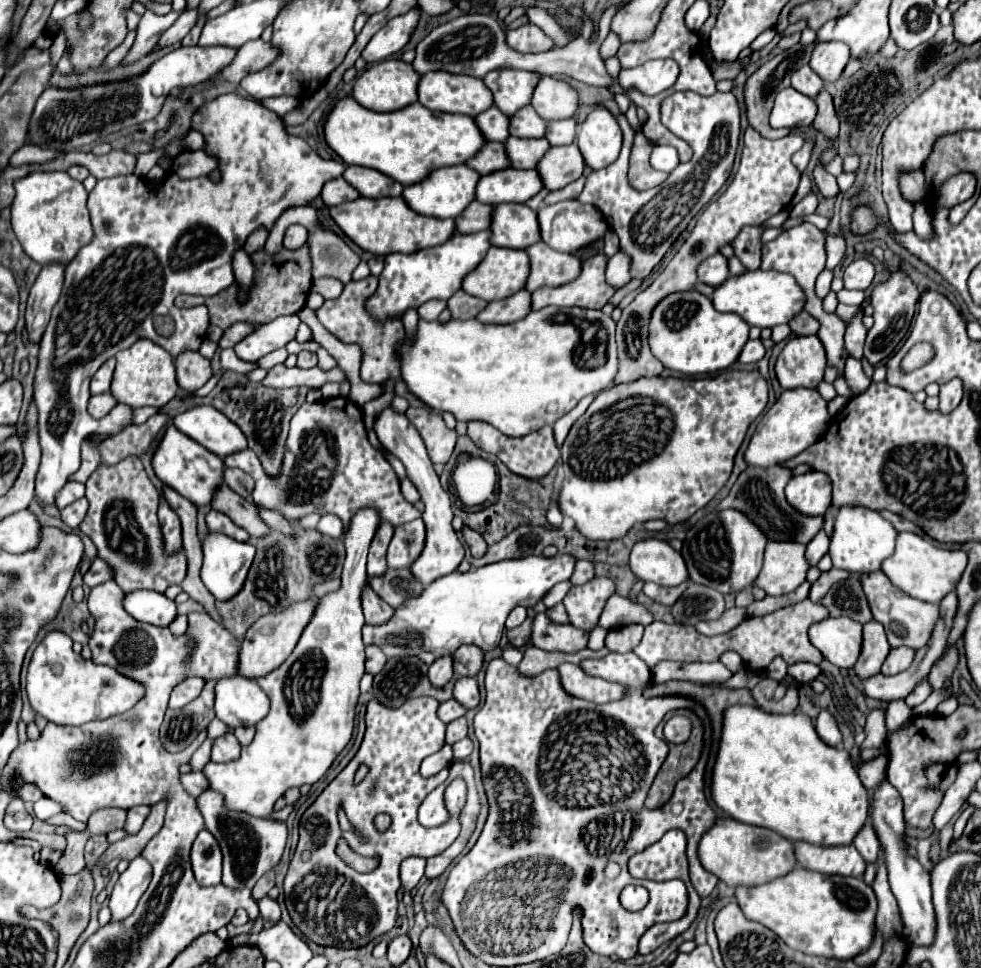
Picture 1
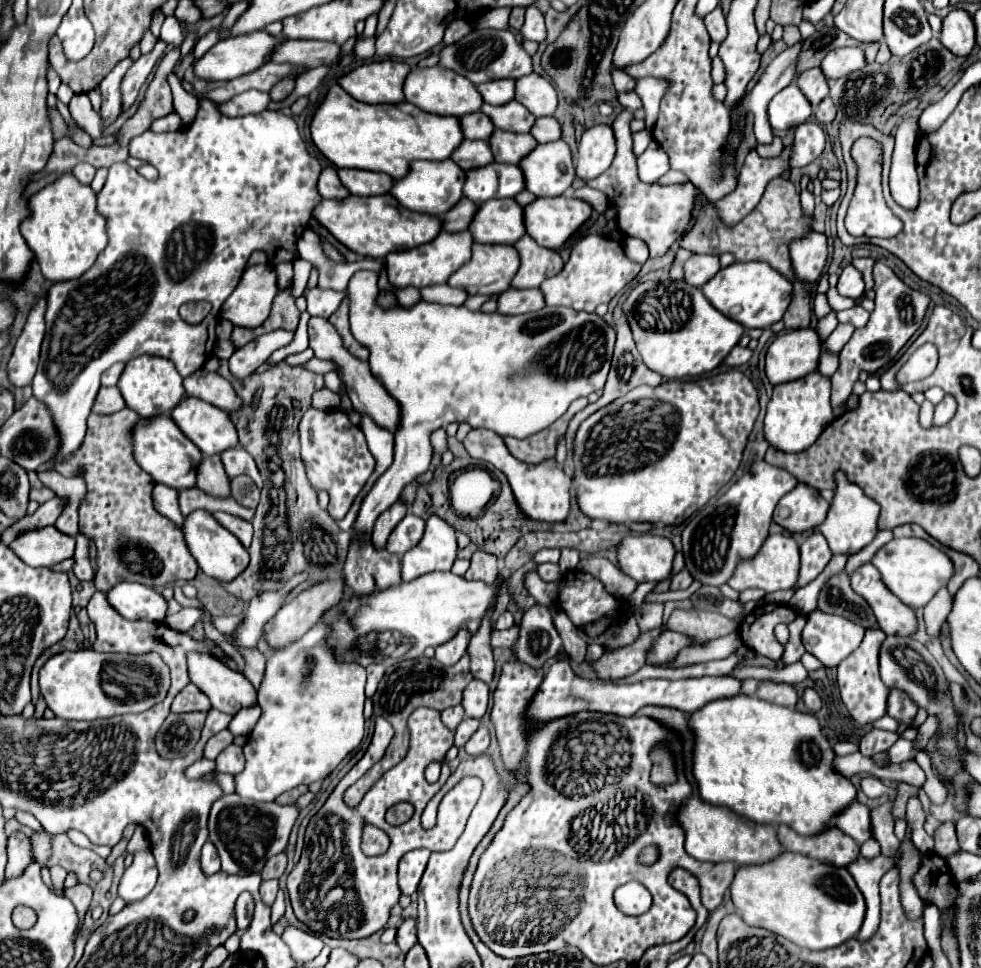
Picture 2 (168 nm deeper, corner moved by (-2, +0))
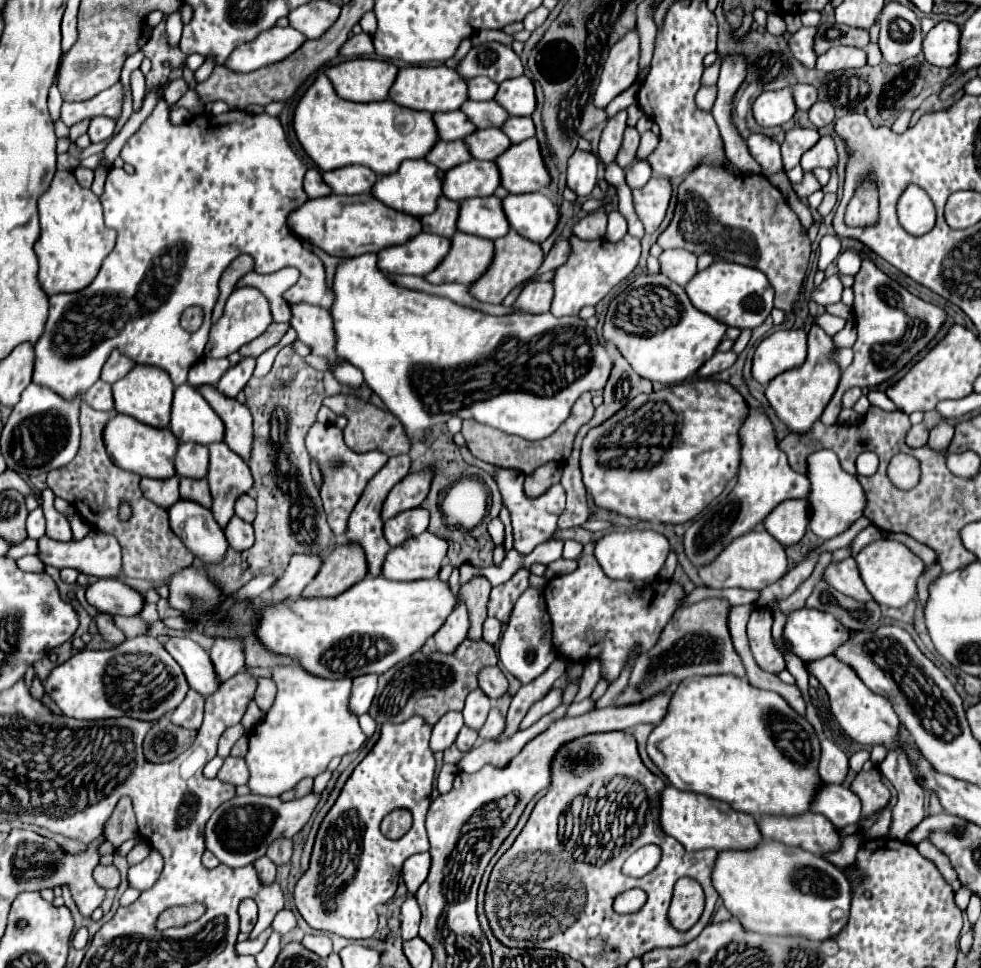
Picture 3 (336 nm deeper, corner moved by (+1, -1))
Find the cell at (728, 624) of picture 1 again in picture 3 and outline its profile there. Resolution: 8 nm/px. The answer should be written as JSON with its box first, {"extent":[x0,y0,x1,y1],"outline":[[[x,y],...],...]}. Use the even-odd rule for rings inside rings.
{"extent":[617,599,747,705],"outline":[[[705,599],[689,607],[677,609],[671,621],[661,631],[657,643],[637,659],[629,687],[619,697],[617,703],[623,705],[623,703],[643,701],[659,691],[665,691],[667,685],[671,683],[677,685],[683,679],[691,679],[691,677],[739,675],[745,679],[747,677],[745,667],[739,655],[735,653],[727,631],[727,609],[729,603],[725,599]]]}

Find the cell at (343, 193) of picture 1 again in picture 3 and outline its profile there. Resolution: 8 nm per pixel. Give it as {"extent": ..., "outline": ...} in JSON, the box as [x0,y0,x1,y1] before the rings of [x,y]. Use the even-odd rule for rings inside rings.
{"extent":[303,169,331,199],"outline":[[[309,169],[307,175],[305,175],[305,181],[303,181],[303,187],[305,187],[305,193],[313,199],[313,197],[327,197],[331,195],[331,187],[323,181],[321,173],[317,169]]]}

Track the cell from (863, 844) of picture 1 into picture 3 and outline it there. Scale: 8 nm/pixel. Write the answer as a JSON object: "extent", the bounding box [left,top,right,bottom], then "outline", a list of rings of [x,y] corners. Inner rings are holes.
{"extent":[813,785,861,831],"outline":[[[823,785],[813,801],[813,813],[825,815],[839,831],[859,823],[861,819],[861,799],[843,785]]]}

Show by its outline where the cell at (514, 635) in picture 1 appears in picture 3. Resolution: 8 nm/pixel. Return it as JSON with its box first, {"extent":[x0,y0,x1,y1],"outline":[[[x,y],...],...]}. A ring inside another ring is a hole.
{"extent":[369,639,497,725],"outline":[[[465,639],[453,655],[423,655],[421,651],[417,651],[417,655],[411,655],[409,659],[393,665],[389,671],[379,675],[379,689],[371,703],[369,715],[381,725],[403,723],[415,713],[425,717],[429,725],[435,725],[447,711],[463,709],[467,693],[477,687],[477,673],[487,665],[497,665],[497,653],[495,647],[491,643],[485,643],[483,639]]]}

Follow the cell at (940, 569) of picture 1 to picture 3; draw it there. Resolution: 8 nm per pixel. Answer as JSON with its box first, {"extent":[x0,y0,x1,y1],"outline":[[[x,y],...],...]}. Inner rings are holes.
{"extent":[855,539,925,607],"outline":[[[891,539],[873,541],[855,557],[855,561],[859,565],[859,573],[863,577],[863,583],[867,585],[869,593],[873,595],[873,599],[879,605],[905,607],[907,603],[911,603],[915,599],[917,579],[925,571],[925,563],[921,559],[917,559],[917,555],[913,555],[903,543],[891,541]]]}

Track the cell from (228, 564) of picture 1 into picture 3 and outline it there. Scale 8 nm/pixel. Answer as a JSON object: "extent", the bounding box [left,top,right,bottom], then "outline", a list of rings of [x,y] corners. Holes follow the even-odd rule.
{"extent":[169,501,229,565],"outline":[[[177,501],[169,507],[169,523],[173,513],[173,533],[183,539],[185,547],[203,563],[217,565],[225,559],[229,543],[211,511],[193,501]]]}

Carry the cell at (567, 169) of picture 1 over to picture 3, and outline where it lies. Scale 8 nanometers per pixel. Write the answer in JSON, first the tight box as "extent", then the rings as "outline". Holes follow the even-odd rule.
{"extent":[495,137,551,193],"outline":[[[535,137],[511,145],[495,163],[501,173],[501,185],[509,193],[535,193],[545,191],[551,185],[551,175]]]}

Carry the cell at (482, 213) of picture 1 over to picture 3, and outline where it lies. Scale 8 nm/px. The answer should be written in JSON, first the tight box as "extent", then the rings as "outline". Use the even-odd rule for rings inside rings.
{"extent":[421,197,459,237],"outline":[[[441,197],[437,209],[431,215],[421,217],[423,231],[443,235],[443,237],[453,237],[457,231],[457,217],[459,217],[459,203]]]}

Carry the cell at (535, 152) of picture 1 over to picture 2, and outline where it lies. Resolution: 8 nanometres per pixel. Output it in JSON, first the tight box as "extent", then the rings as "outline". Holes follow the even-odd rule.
{"extent":[488,130,536,164],"outline":[[[494,130],[488,138],[488,144],[494,154],[494,162],[506,162],[506,164],[518,164],[524,154],[528,154],[536,142],[530,134],[508,134],[502,130]]]}

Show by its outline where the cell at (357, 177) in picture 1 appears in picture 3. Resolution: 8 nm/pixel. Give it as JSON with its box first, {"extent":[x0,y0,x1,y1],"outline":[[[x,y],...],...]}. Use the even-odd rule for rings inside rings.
{"extent":[323,165,377,195],"outline":[[[349,165],[349,167],[323,173],[323,179],[333,189],[333,193],[357,195],[357,193],[371,193],[373,183],[377,181],[377,175],[369,171],[369,167]]]}

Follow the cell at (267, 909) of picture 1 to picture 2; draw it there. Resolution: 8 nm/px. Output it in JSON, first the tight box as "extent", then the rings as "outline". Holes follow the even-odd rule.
{"extent":[260,880,278,904],"outline":[[[262,880],[260,884],[260,896],[264,900],[264,904],[272,904],[278,892],[278,880]]]}

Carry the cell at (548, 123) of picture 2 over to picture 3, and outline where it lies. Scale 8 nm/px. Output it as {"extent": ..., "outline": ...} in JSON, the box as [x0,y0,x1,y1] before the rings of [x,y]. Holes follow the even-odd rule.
{"extent":[501,117,535,143],"outline":[[[509,117],[501,129],[513,143],[521,143],[529,137],[535,137],[535,125],[531,117]]]}

